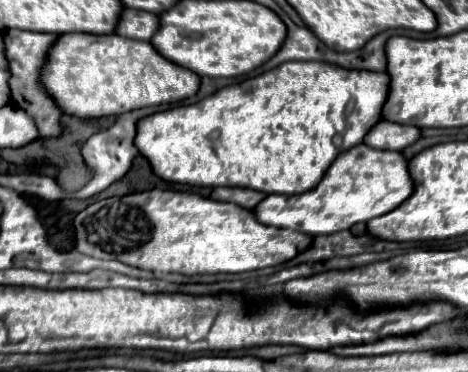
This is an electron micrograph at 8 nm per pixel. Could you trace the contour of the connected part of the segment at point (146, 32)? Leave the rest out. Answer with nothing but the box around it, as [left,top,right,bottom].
[115,10,159,40]

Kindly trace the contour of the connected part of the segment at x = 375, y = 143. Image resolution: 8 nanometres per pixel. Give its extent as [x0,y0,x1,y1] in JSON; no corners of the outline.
[363,120,421,150]

